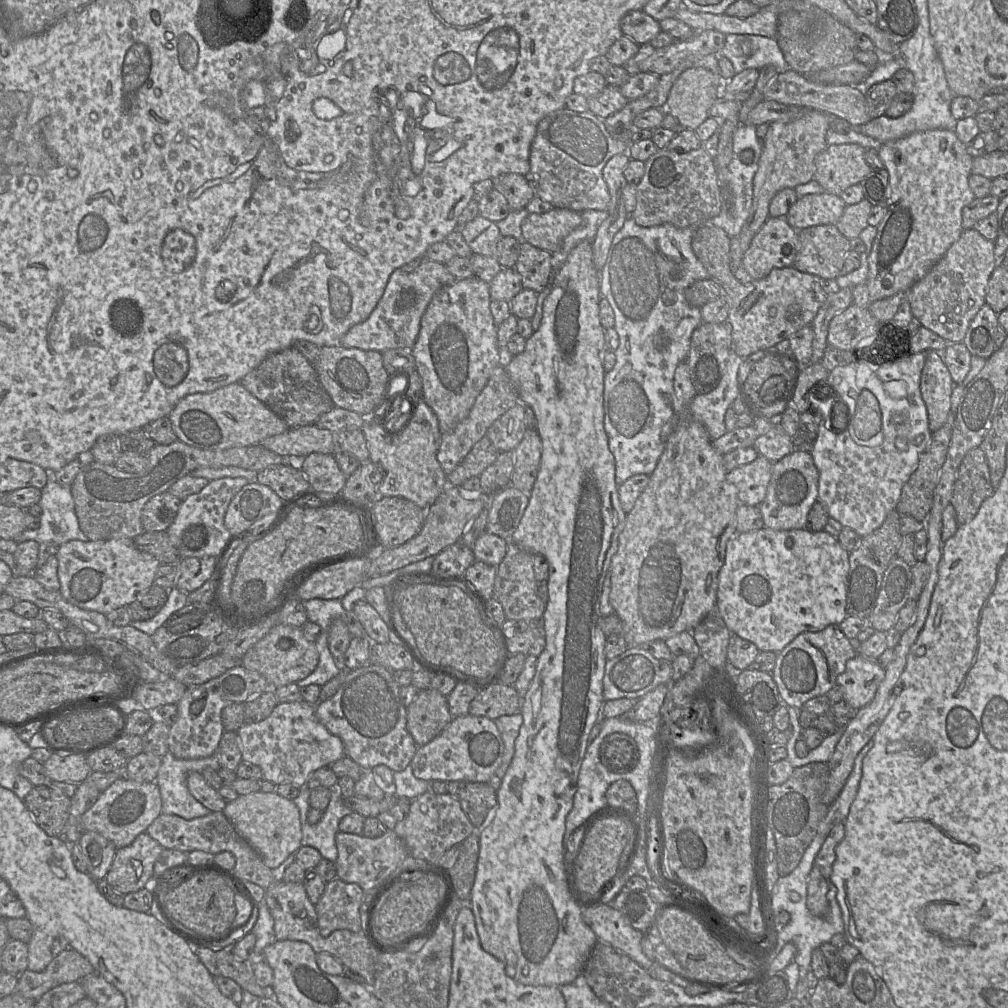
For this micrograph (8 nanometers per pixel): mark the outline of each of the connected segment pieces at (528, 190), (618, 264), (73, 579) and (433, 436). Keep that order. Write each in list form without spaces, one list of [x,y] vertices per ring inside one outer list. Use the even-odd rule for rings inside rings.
[[[507,173],[491,180],[493,187],[506,198],[512,211],[526,208],[529,201],[535,197],[535,191],[524,175]]]
[[[629,216],[625,220],[622,228],[615,234],[609,249],[605,265],[600,271],[601,297],[606,298],[613,309],[614,328],[619,336],[619,345],[614,351],[616,357],[615,365],[610,371],[605,373],[603,391],[604,429],[608,437],[609,450],[614,455],[615,459],[615,481],[617,483],[617,486],[621,485],[627,479],[637,474],[650,475],[657,465],[659,457],[661,456],[665,448],[669,436],[685,418],[693,418],[694,420],[700,422],[707,430],[711,440],[715,440],[725,434],[727,432],[724,421],[725,413],[732,402],[740,394],[740,387],[738,383],[738,369],[744,358],[740,357],[733,351],[731,351],[728,356],[725,371],[723,373],[723,376],[721,377],[719,384],[712,391],[704,394],[695,395],[689,404],[683,404],[678,402],[673,388],[675,369],[678,363],[684,361],[687,358],[692,334],[694,330],[702,323],[701,308],[691,306],[687,302],[685,298],[685,290],[688,286],[696,281],[710,278],[708,271],[698,260],[692,249],[692,238],[696,229],[697,228],[692,227],[678,228],[671,224],[642,227],[639,226],[631,216]]]
[[[131,538],[70,540],[59,546],[56,557],[59,591],[63,598],[79,608],[105,615],[119,607],[128,606],[138,592],[149,588],[160,566],[155,557],[138,550]]]
[[[421,398],[416,405],[414,411],[409,415],[409,421],[398,432],[389,432],[383,421],[382,416],[376,416],[377,419],[364,418],[362,430],[364,432],[367,447],[370,454],[371,461],[377,466],[376,473],[373,476],[373,481],[377,484],[377,495],[379,497],[403,497],[420,506],[421,508],[429,508],[447,488],[447,475],[444,473],[441,464],[437,460],[437,453],[441,442],[441,431],[439,428],[439,421],[436,414]]]

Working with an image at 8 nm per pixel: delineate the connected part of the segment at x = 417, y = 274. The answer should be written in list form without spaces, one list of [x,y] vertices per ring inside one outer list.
[[[425,256],[397,268],[390,275],[384,293],[369,317],[348,330],[341,346],[379,352],[395,348],[412,349],[419,334],[421,318],[433,295],[455,281],[444,264]]]

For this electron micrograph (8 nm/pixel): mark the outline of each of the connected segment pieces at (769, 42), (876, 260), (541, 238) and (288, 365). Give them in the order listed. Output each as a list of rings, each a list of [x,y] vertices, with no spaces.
[[[727,34],[720,55],[728,58],[736,73],[748,68],[773,66],[777,73],[790,70],[775,38],[761,35]]]
[[[953,130],[914,132],[881,144],[879,156],[889,172],[890,197],[868,257],[870,303],[906,293],[921,280],[960,237],[962,209],[975,198],[968,183],[974,158]]]
[[[552,208],[544,213],[530,213],[521,224],[525,242],[551,252],[559,250],[563,240],[582,223],[580,212]]]
[[[295,346],[268,356],[240,383],[282,418],[289,428],[316,424],[322,414],[335,406],[321,385],[314,365]]]

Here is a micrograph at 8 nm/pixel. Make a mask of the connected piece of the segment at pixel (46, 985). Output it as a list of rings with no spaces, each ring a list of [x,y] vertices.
[[[67,948],[53,957],[41,972],[26,969],[17,976],[18,983],[14,992],[38,1001],[43,994],[61,984],[79,981],[95,973],[90,962],[77,951]]]

